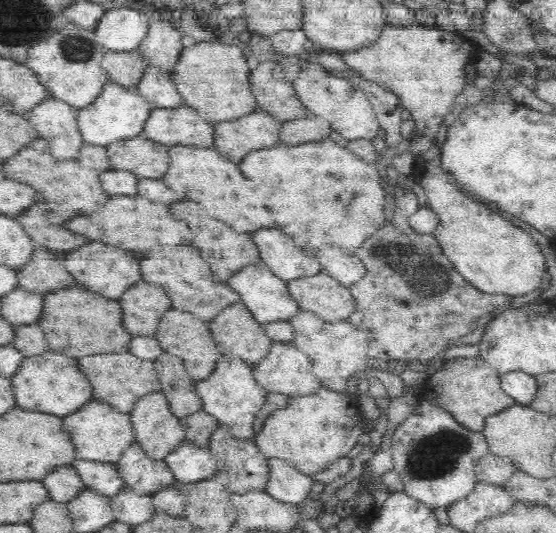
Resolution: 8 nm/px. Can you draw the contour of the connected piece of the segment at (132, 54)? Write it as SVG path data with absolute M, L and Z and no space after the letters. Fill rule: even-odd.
M138 49L126 52L108 50L102 57L103 72L109 74L111 82L126 88L134 89L147 67L147 61Z

